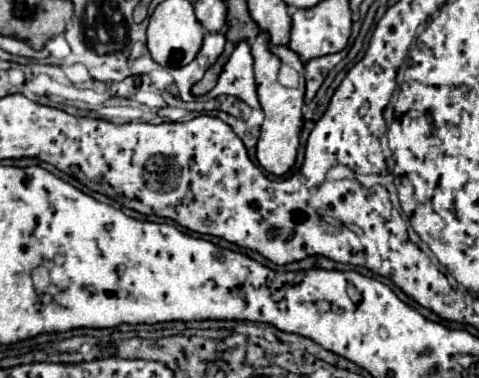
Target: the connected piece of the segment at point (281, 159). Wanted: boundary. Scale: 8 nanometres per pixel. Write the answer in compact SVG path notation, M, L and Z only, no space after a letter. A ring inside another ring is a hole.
M261 32L253 42L251 42L251 54L255 58L255 80L257 80L257 94L259 102L265 112L265 122L261 126L261 138L257 142L257 160L259 164L275 174L275 176L285 176L297 158L297 148L299 148L299 134L303 128L303 98L305 98L305 80L303 80L303 62L295 52L291 52L287 46L273 46L269 42L269 34ZM287 62L291 68L295 68L301 76L301 82L297 88L285 88L277 82L277 72L281 64Z

